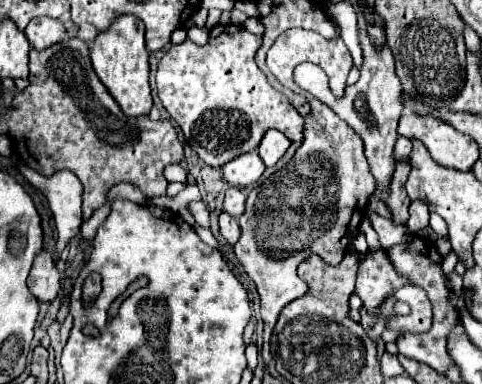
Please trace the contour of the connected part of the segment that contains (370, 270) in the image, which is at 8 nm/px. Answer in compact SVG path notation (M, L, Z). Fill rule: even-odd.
M382 247L374 253L368 253L364 263L360 263L358 267L356 295L364 301L364 307L370 313L378 313L378 305L382 303L382 299L402 285L408 285L406 277L394 271Z

